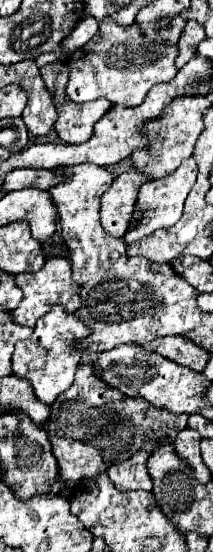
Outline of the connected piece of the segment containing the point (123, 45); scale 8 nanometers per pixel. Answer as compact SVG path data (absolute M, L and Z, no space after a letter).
M103 17L99 21L99 31L85 47L81 47L81 55L67 61L69 81L65 93L75 103L87 103L103 97L113 105L137 107L153 85L175 77L175 57L175 45L149 45L149 41L141 37L137 25L121 27L111 17Z

